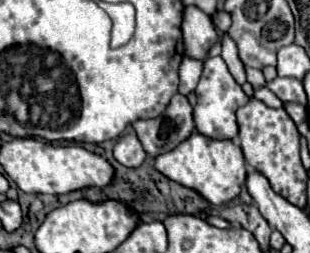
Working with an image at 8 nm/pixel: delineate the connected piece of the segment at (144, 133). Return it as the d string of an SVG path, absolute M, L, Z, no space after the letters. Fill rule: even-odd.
M175 94L161 116L151 120L137 120L133 124L137 138L151 158L173 150L195 130L191 110L193 108L187 96Z

